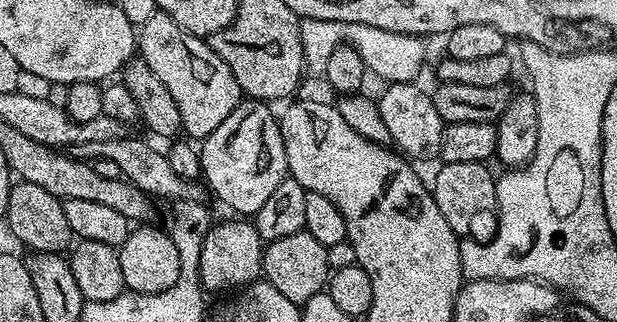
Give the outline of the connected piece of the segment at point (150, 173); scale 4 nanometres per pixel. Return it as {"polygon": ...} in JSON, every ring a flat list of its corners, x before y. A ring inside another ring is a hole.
{"polygon":[[128,135,121,139,109,139,109,143,77,143,70,146,69,152,71,157,78,161,94,163,104,157,109,159,109,163,117,163,120,174,126,180,133,182,144,193,154,195,156,198,171,197,172,202,202,202,204,200,205,189,198,180,187,181,181,175,177,175,177,171,173,171,173,167,169,163,166,152,158,153,157,150,151,149,149,142,142,141,141,138,134,137,134,135]]}

